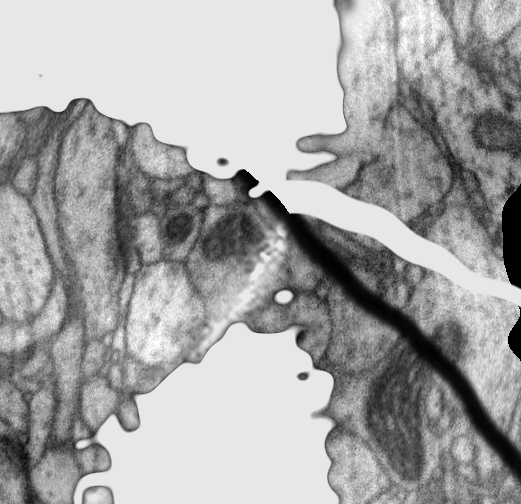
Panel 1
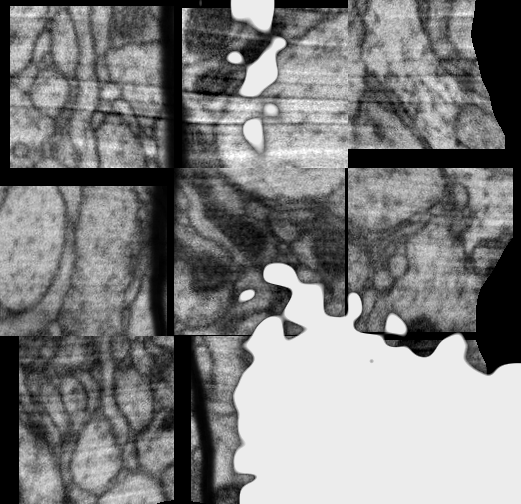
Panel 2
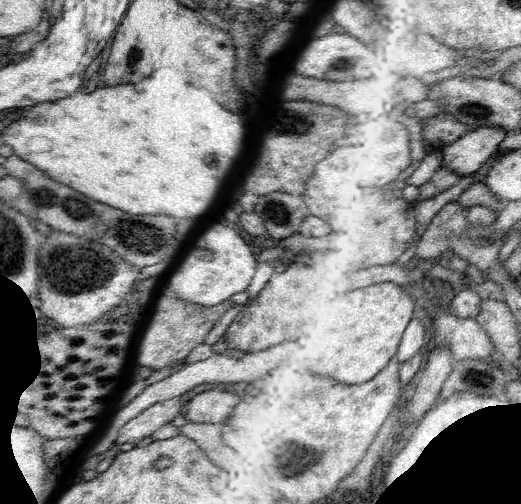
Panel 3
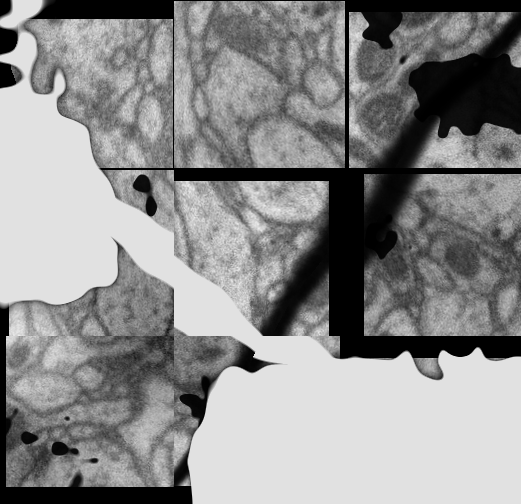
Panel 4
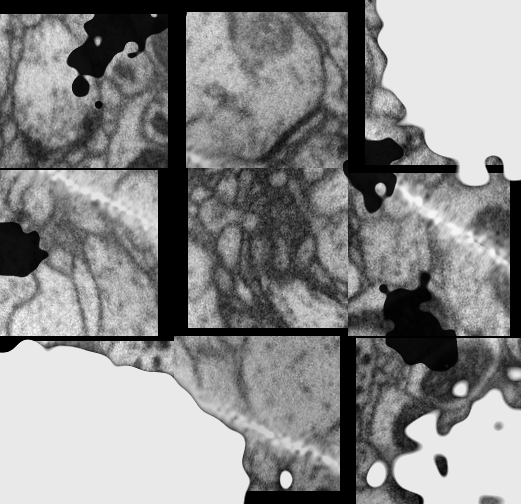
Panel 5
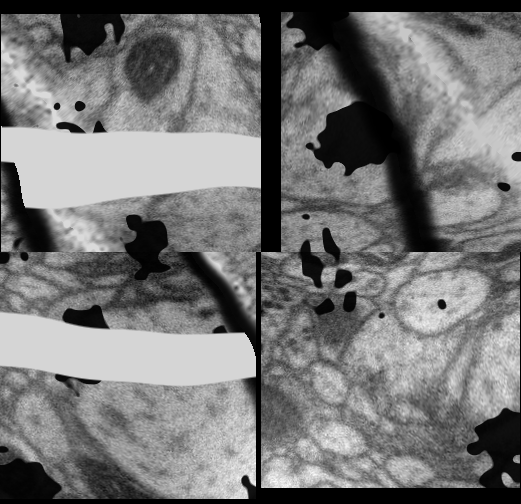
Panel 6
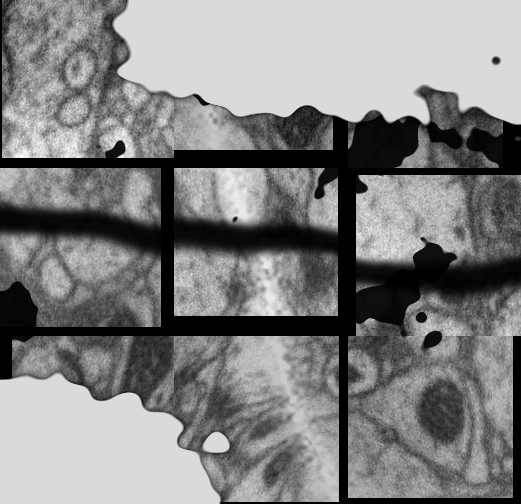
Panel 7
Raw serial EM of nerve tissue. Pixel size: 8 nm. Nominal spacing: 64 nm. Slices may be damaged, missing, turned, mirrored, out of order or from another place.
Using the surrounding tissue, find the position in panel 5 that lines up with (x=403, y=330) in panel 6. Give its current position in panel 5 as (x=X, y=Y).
(x=111, y=180)

